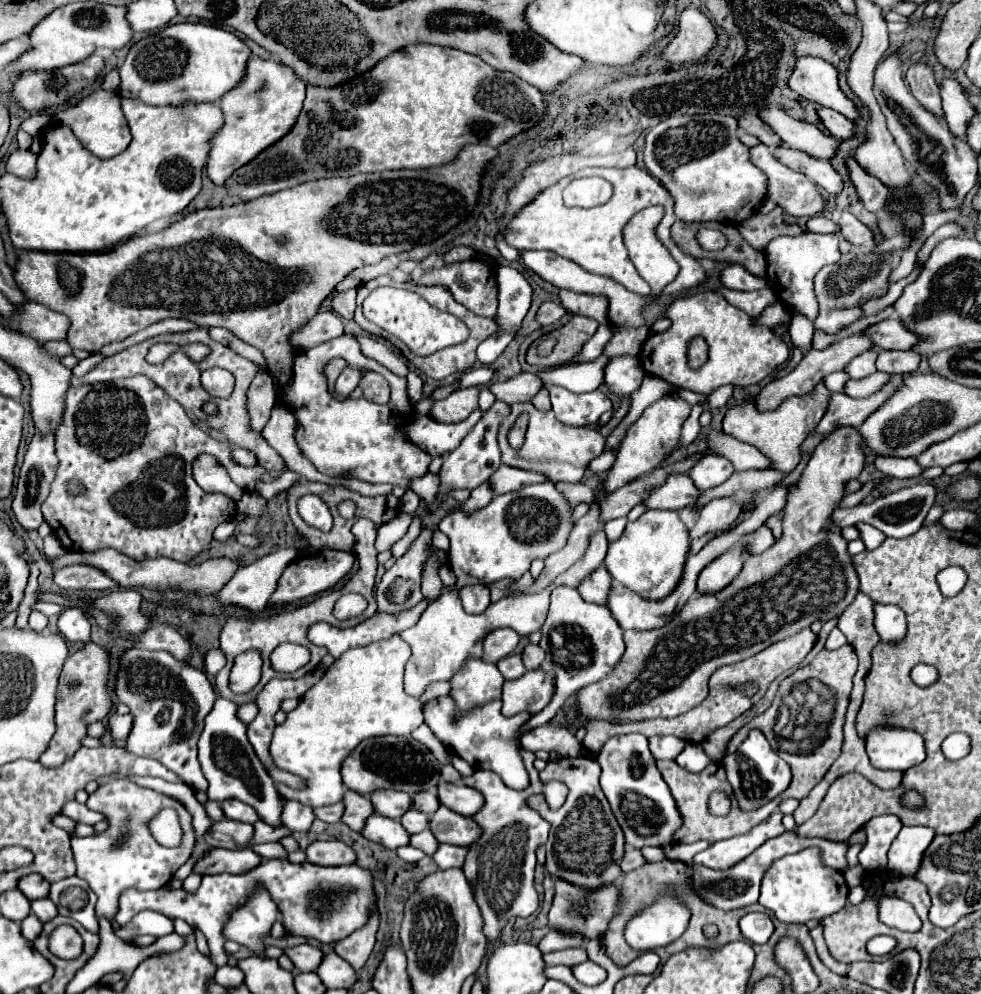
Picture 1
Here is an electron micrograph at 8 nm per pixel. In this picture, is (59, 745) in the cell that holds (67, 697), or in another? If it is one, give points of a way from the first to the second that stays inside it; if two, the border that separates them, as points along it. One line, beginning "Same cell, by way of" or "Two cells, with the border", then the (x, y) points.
Same cell, by way of (70, 722)

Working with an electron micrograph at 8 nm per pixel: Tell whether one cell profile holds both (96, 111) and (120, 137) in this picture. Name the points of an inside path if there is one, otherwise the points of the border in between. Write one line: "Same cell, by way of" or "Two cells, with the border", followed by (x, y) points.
Same cell, by way of (106, 138)

